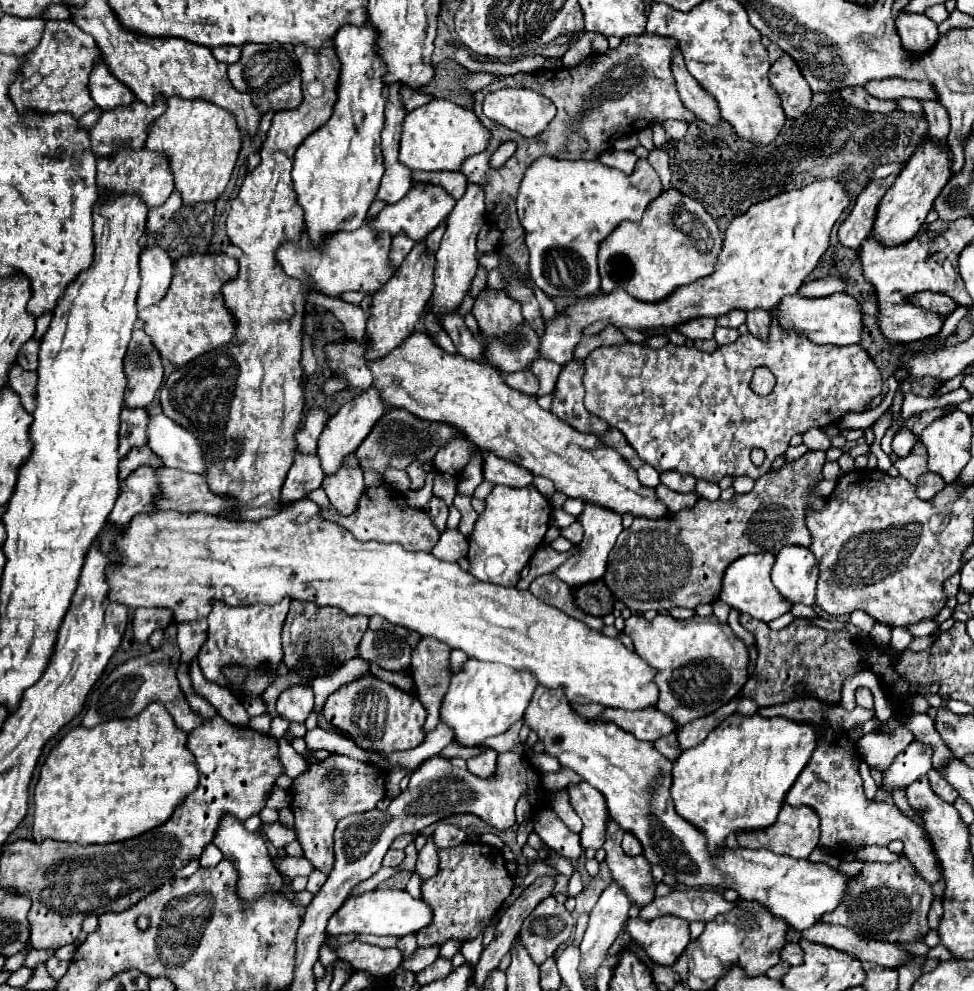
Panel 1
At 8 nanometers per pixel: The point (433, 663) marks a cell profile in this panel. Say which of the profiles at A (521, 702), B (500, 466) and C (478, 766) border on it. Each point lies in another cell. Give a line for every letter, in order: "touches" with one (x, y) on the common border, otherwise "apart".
A: touches (442, 698)
B: apart
C: apart

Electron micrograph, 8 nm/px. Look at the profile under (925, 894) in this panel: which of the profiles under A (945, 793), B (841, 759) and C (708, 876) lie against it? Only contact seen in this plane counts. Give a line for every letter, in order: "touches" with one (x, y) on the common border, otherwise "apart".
A: apart
B: touches (917, 871)
C: touches (841, 901)

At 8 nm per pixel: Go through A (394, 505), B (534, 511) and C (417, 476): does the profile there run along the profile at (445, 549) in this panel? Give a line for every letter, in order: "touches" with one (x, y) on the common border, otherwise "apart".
A: touches (436, 542)
B: touches (467, 547)
C: apart

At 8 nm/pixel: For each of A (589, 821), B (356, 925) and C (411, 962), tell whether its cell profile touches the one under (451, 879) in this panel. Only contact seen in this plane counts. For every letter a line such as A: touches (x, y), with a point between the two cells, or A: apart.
A: apart
B: touches (431, 912)
C: touches (428, 946)

